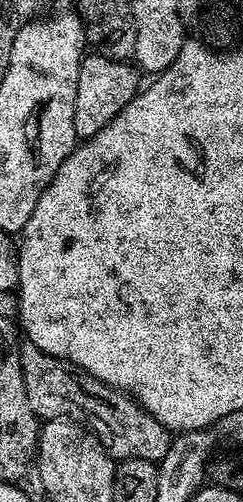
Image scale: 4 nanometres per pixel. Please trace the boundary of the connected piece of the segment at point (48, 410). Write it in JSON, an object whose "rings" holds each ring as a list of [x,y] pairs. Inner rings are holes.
{"rings":[[[29,343],[21,348],[21,363],[28,401],[39,419],[63,418],[69,410],[81,413],[83,420],[90,419],[89,428],[116,461],[148,459],[159,463],[167,455],[172,433],[126,392],[107,386],[94,375],[79,371],[74,364],[55,355],[44,354]]]}

